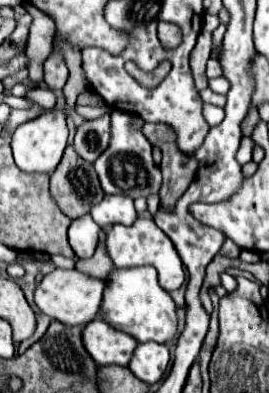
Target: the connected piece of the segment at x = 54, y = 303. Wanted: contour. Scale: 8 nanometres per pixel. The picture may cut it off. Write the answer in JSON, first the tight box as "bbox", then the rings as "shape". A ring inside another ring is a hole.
{"bbox":[35,268,105,326],"shape":[[[55,268],[39,282],[39,286],[35,290],[35,304],[39,306],[41,312],[45,312],[47,316],[51,316],[53,320],[59,320],[63,324],[69,324],[69,326],[89,324],[99,312],[103,290],[105,290],[105,282],[99,278],[83,274],[77,268],[73,268],[73,270]]]}

